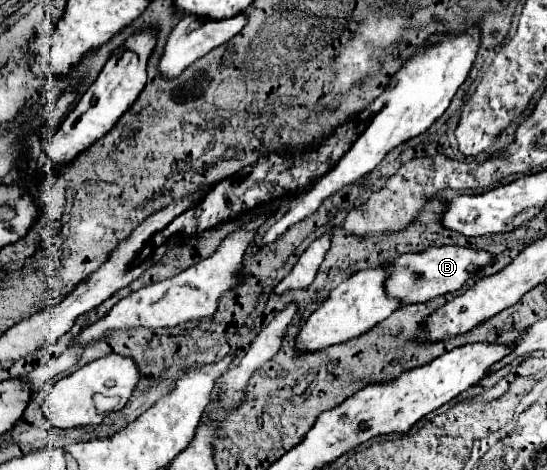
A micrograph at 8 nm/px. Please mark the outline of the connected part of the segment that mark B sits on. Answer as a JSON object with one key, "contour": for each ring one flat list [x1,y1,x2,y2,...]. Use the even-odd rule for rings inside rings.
{"contour":[[446,245,446,247,430,247,422,253,406,253,398,257,396,261,390,261,388,267,388,281,386,289,392,297,400,299,402,303,422,303,430,301,434,297,458,291,470,277,474,277,478,271,482,271,486,265,494,263,494,255,482,249,472,247,458,247,458,245],[420,273,420,279,414,279,414,275]]}

